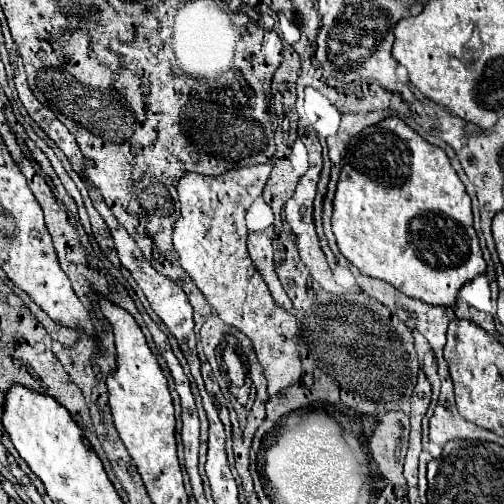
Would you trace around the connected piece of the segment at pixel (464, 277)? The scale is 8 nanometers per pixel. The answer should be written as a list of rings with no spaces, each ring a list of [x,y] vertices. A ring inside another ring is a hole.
[[[386,118],[364,128],[350,140],[334,196],[332,230],[340,252],[362,274],[384,280],[402,294],[432,306],[452,306],[458,290],[486,272],[486,262],[474,232],[470,196],[462,180],[446,152],[426,142],[400,118]]]

